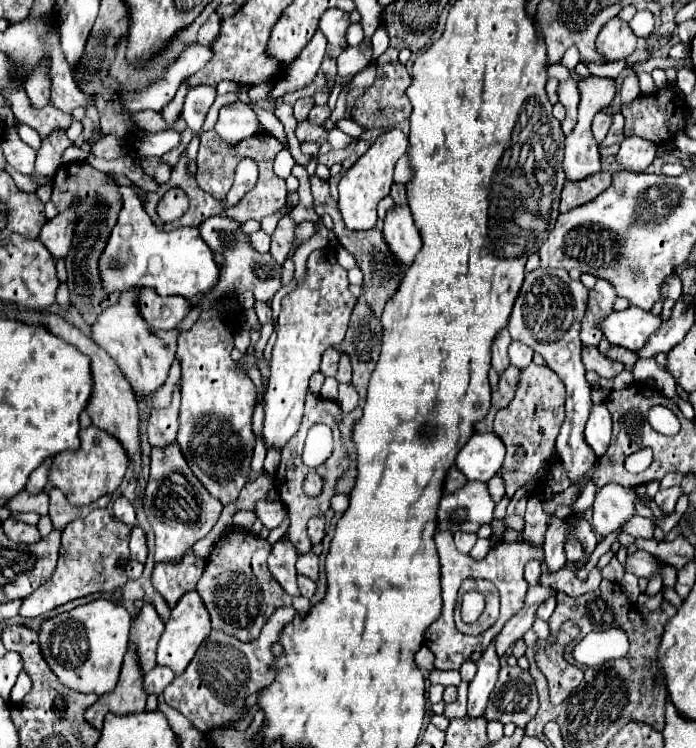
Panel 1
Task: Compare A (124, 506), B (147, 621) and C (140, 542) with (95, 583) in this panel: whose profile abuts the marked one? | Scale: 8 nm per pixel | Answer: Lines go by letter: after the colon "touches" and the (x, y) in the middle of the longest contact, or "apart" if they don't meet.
A: touches (118, 518)
B: apart
C: touches (128, 544)

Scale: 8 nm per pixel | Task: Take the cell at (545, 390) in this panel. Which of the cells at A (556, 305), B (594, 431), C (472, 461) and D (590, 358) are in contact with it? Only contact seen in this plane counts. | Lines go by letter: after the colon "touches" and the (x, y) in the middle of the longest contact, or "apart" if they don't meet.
A: touches (565, 406)
B: apart
C: touches (499, 437)
D: apart

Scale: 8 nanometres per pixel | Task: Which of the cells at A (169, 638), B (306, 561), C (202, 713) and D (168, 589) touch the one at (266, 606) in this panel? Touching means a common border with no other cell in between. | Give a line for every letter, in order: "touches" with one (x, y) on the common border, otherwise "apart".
A: touches (204, 607)
B: apart
C: touches (260, 630)
D: touches (202, 573)

